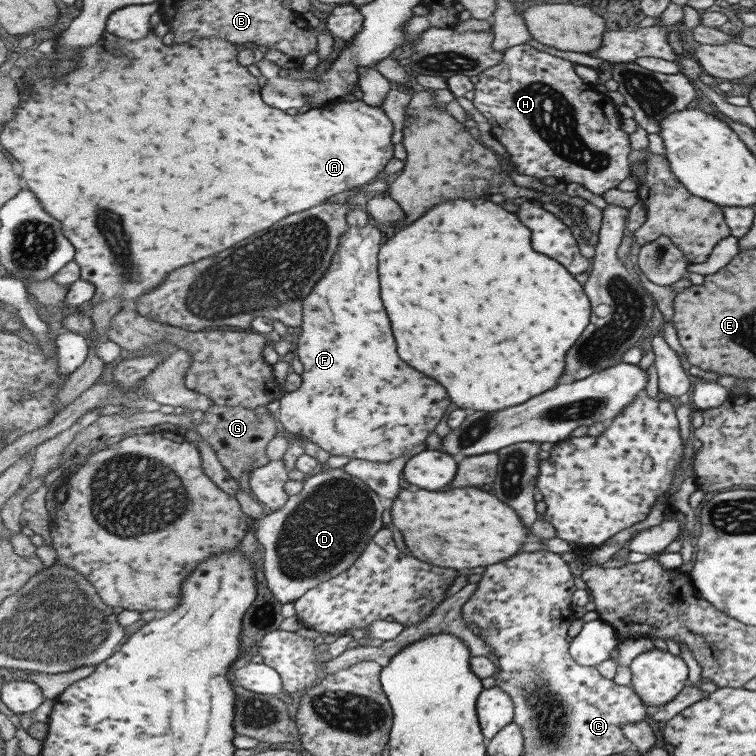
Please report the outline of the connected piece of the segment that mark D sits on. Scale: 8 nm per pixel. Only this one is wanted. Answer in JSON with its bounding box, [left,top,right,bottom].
[253,467,385,604]

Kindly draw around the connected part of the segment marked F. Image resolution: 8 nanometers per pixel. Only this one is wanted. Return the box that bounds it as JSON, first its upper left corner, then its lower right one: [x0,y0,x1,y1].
[275,225,451,462]

